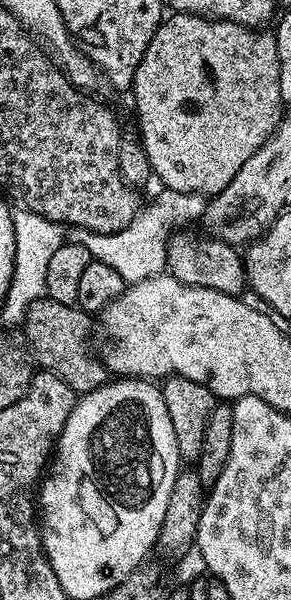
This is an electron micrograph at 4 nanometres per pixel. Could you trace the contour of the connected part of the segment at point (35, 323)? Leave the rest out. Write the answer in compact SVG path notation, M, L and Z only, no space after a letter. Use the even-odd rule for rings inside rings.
M45 295L28 308L22 322L23 340L33 362L41 370L58 375L58 379L62 379L62 383L70 386L77 395L94 391L110 380L109 366L105 362L103 365L92 350L92 321L93 318L76 305L58 303Z

